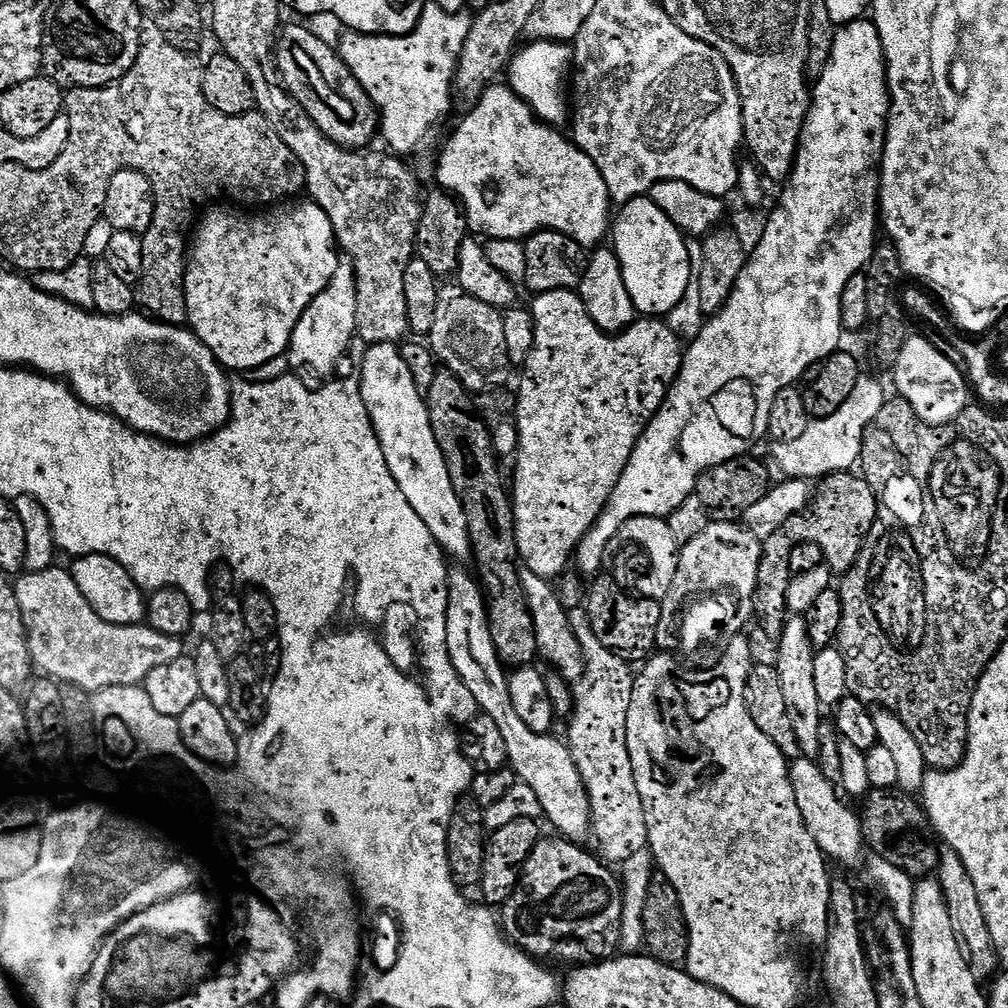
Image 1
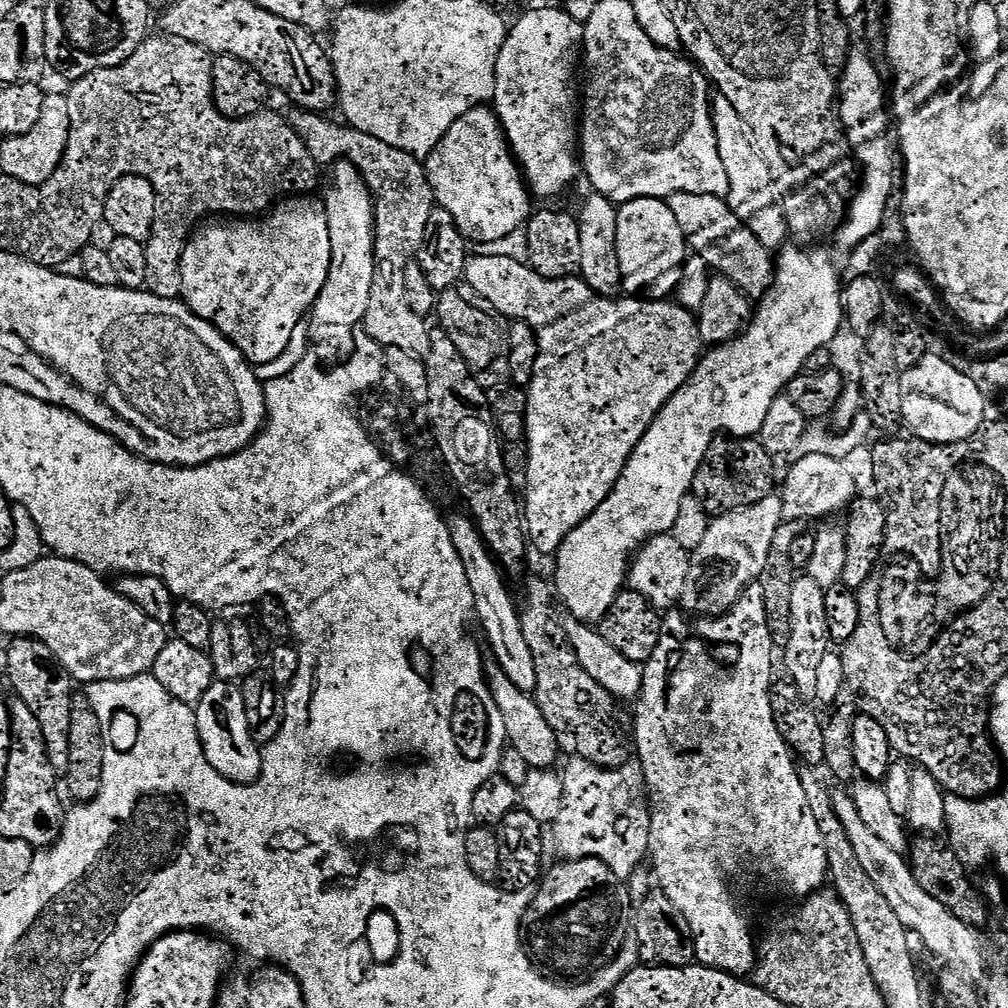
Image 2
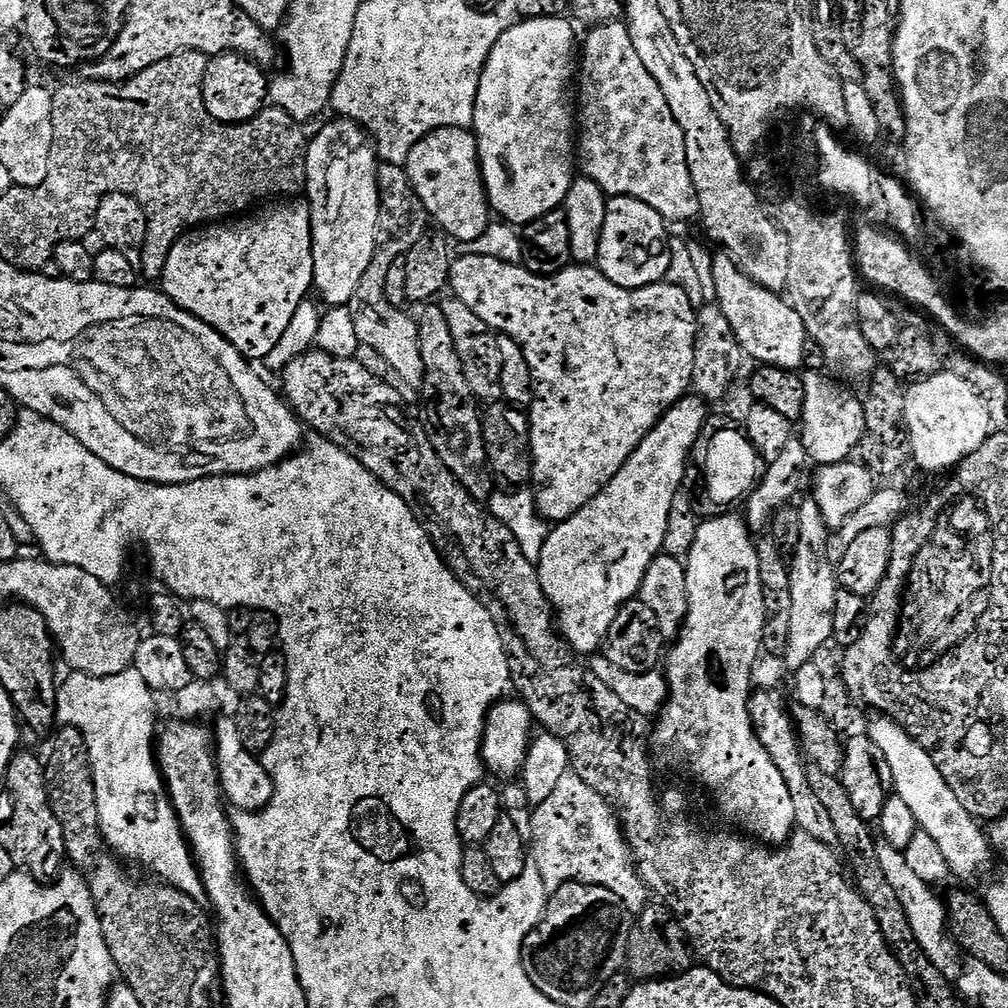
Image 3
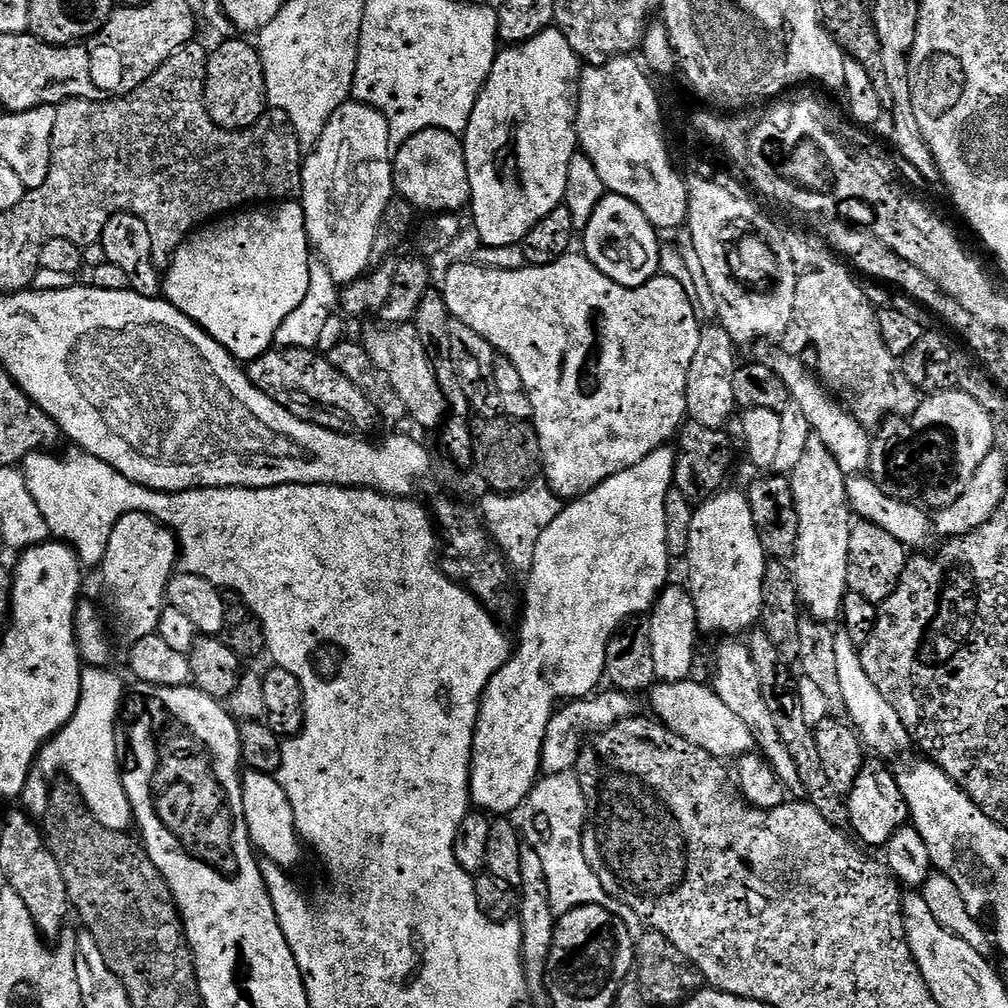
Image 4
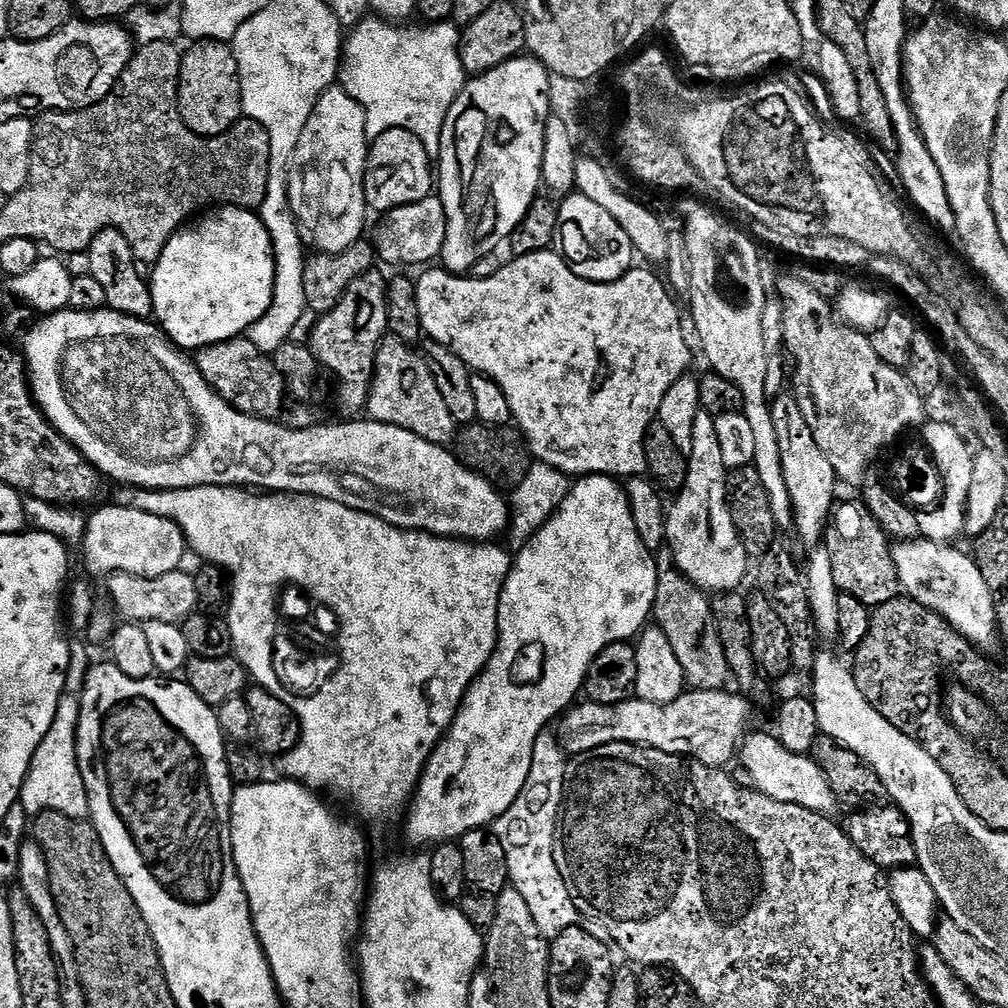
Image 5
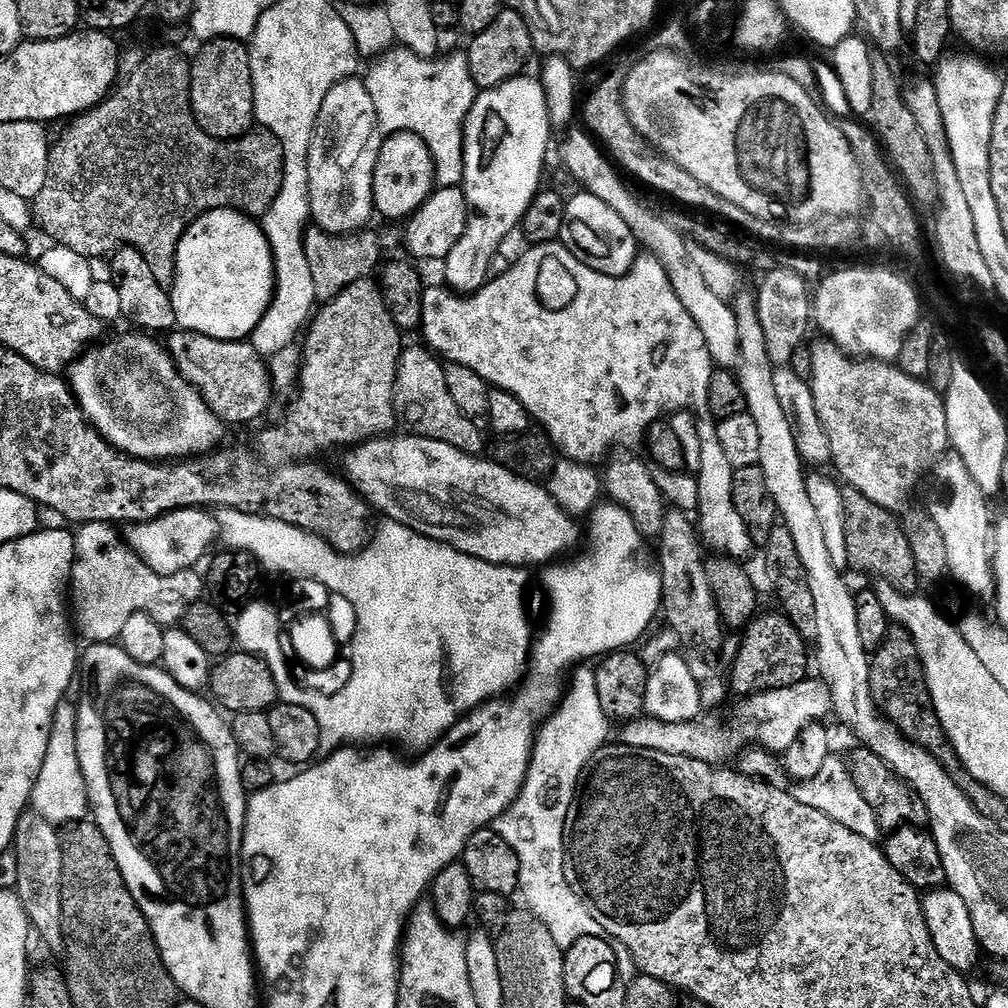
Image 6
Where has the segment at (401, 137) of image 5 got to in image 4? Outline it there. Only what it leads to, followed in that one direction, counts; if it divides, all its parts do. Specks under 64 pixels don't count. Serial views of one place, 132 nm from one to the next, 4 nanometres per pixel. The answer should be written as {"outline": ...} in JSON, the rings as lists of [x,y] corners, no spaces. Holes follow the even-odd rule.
{"outline":[[[441,128],[422,130],[410,137],[401,148],[395,149],[392,180],[395,191],[406,194],[406,199],[413,209],[420,211],[421,208],[424,212],[430,212],[429,214],[459,213],[459,208],[463,204],[465,207],[472,195],[461,137],[444,132]],[[420,191],[428,192],[428,196],[423,196]]]}

